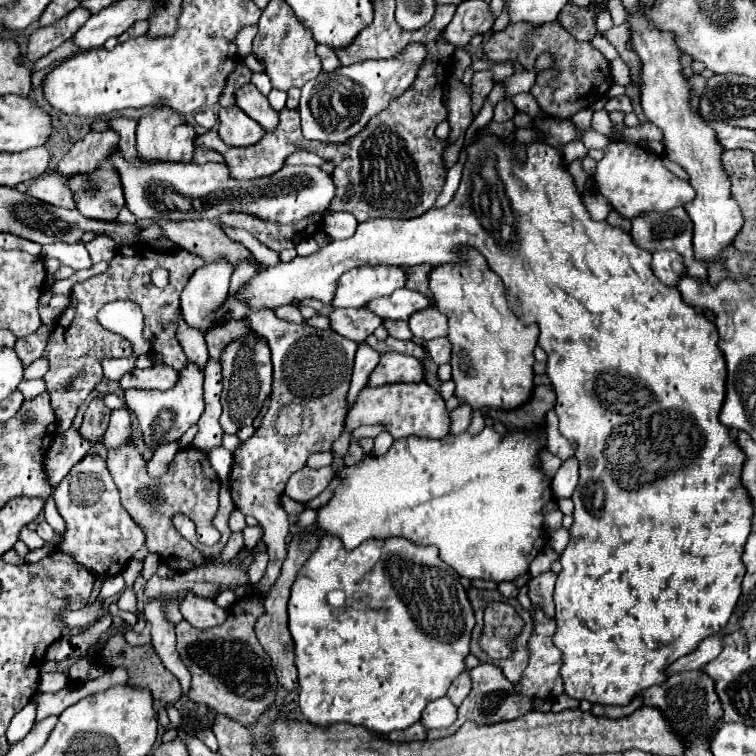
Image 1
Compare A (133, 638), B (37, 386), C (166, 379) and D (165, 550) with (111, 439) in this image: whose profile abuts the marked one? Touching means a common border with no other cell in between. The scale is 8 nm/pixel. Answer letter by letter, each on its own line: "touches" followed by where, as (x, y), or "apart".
A: apart
B: apart
C: apart
D: touches (119, 445)

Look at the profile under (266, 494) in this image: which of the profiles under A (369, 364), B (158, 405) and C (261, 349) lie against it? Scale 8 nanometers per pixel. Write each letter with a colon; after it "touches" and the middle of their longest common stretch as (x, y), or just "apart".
A: touches (351, 375)
B: apart
C: touches (270, 357)

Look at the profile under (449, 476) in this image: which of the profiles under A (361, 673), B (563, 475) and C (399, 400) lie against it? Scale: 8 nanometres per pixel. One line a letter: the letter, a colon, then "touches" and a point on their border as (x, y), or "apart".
A: touches (395, 536)
B: touches (550, 489)
C: touches (421, 437)

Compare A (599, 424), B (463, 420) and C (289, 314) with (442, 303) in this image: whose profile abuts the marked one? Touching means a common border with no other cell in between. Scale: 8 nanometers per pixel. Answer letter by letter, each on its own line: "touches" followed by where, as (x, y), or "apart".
A: touches (487, 266)
B: touches (468, 405)
C: apart

